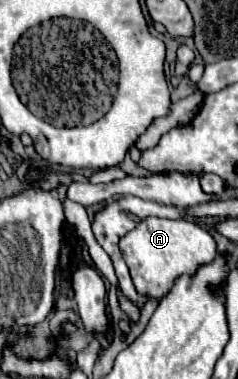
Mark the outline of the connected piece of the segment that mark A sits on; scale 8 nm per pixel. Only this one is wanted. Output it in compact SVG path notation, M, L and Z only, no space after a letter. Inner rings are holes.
M145 217L139 221L139 225L119 241L119 249L129 267L137 293L155 301L161 301L181 275L195 275L195 269L217 257L215 239L207 229L193 221L161 217Z

